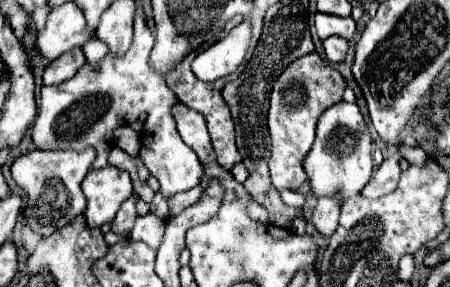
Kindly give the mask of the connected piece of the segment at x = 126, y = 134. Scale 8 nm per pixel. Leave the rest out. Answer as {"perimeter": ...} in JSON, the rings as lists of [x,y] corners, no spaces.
{"perimeter":[[[124,126],[124,128],[118,128],[114,132],[116,136],[116,146],[120,146],[122,150],[126,150],[130,156],[136,156],[140,152],[140,136],[130,128],[130,126]]]}

